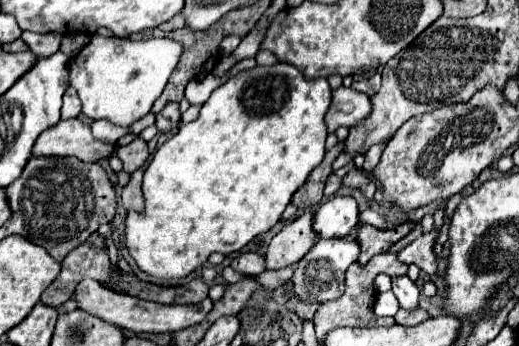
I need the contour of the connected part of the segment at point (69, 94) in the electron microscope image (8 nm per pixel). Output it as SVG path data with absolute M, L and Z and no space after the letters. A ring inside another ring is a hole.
M68 87L64 93L64 105L62 105L62 119L74 119L80 115L80 99L76 95L74 87Z

